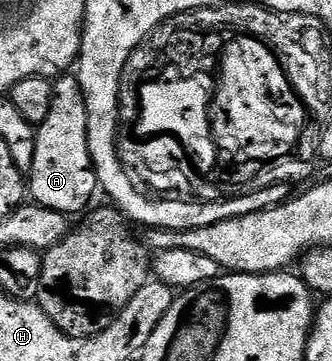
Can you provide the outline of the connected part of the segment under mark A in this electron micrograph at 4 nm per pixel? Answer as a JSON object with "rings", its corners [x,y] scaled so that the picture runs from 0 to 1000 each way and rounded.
{"rings":[[[217,199],[166,219],[157,252],[163,277],[151,277],[151,313],[139,319],[139,332],[127,332],[127,343],[108,352],[102,454],[90,474],[90,548],[105,568],[136,571],[163,587],[208,598],[241,590],[250,596],[268,579],[265,557],[295,537],[289,468],[271,443],[271,399],[259,366],[259,266],[241,241],[238,213]]]}

